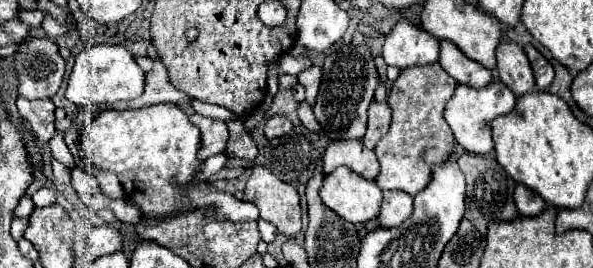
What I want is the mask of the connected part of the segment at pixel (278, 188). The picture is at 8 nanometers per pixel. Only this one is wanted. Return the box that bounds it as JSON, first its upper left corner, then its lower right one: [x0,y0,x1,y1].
[245,166,301,238]

